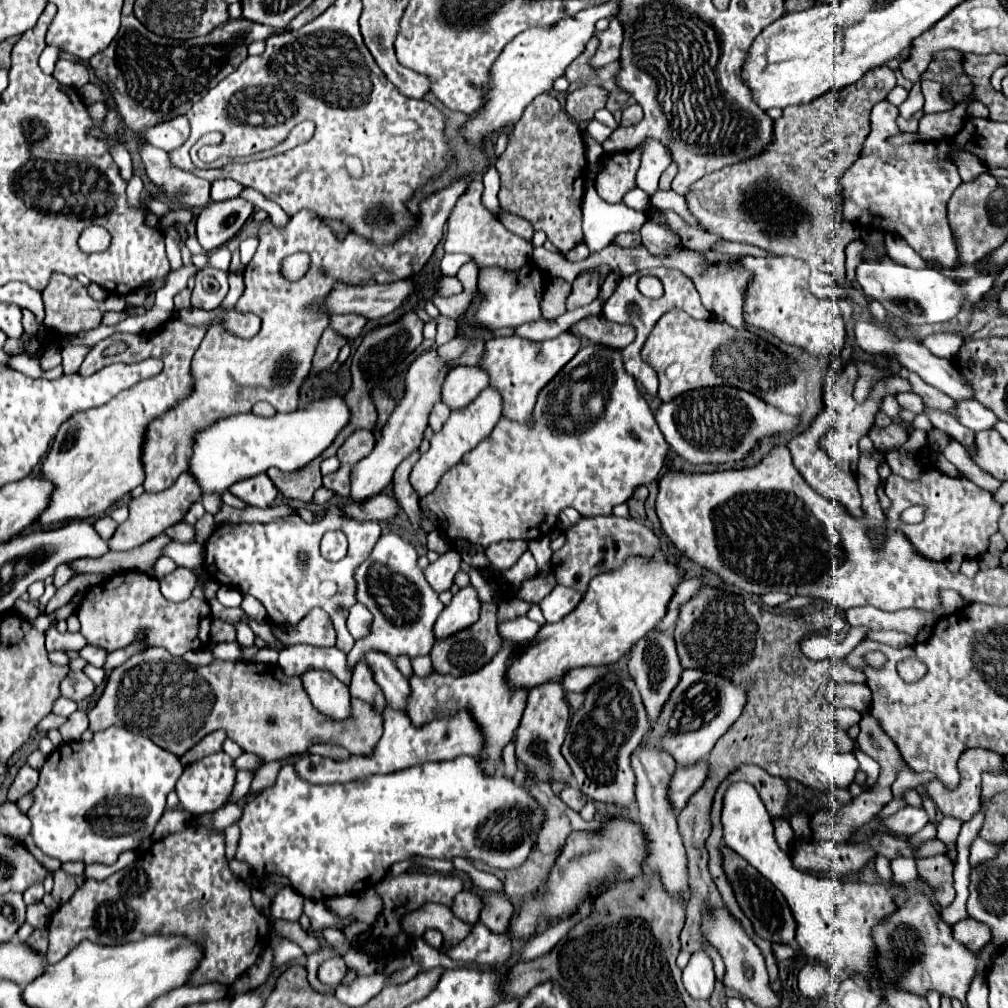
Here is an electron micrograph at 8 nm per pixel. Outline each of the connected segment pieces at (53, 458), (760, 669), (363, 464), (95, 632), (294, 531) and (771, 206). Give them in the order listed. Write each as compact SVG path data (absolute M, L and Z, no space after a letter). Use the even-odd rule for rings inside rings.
M234 306L232 308L222 308L216 318L212 322L208 322L206 326L188 326L186 322L182 322L180 318L170 318L166 320L160 328L152 330L152 332L142 332L142 334L128 334L128 332L114 332L108 338L104 338L102 342L98 342L84 358L82 366L80 366L80 376L90 376L96 370L112 364L112 362L134 362L132 358L150 358L150 356L158 356L164 362L164 368L160 374L156 374L156 378L148 378L144 382L138 382L136 386L132 386L130 390L124 390L122 394L142 394L140 398L112 398L108 404L92 408L92 410L82 410L72 414L72 418L68 418L68 422L64 422L64 426L60 426L54 444L42 464L40 474L44 478L48 478L54 486L56 492L52 494L52 502L50 506L44 510L44 514L40 516L42 524L56 524L62 520L84 520L84 518L100 518L106 514L106 510L110 510L118 500L122 500L126 494L130 494L136 486L140 486L144 482L144 466L142 466L142 448L144 448L144 438L146 438L146 428L152 422L152 418L158 418L160 414L172 410L172 406L176 406L178 402L182 402L184 398L188 398L188 394L192 394L194 390L194 380L190 374L190 362L194 352L198 350L204 334L208 332L210 326L214 324L222 324L222 328L228 334L234 334L238 338L252 338L258 334L260 330L260 318L254 314L242 314L238 312ZM124 340L128 344L128 350L116 356L108 356L104 358L102 352L112 344ZM130 444L136 444L132 448L136 448L136 454L130 454Z
M704 586L694 598L680 606L674 638L682 668L700 668L732 680L750 682L748 704L744 706L742 716L728 728L710 752L708 780L678 814L678 828L688 856L688 884L692 892L686 902L686 924L680 934L680 944L688 952L706 950L708 940L702 936L706 910L726 908L716 884L712 882L706 850L706 840L712 828L712 822L708 822L708 810L712 808L712 798L722 780L728 778L736 766L754 764L772 776L794 778L800 784L826 794L832 794L833 786L840 788L839 780L835 784L833 779L833 766L839 766L839 755L843 753L827 753L827 765L814 768L814 758L818 756L820 746L830 736L838 734L838 728L832 726L834 708L828 704L824 692L832 684L864 684L866 678L862 670L852 668L844 658L818 662L806 658L800 652L800 642L812 634L837 634L846 624L845 618L832 604L804 616L786 612L774 614L754 600L746 600L740 594L712 586Z
M434 350L422 354L414 360L414 364L410 366L410 370L406 374L404 398L398 402L388 424L382 428L382 440L352 470L350 478L352 478L352 498L354 500L364 502L368 496L376 496L382 488L386 488L392 482L392 476L394 476L394 470L398 468L398 464L406 456L410 456L416 448L420 448L424 428L428 426L430 410L432 410L434 402L440 402L440 388L442 388L442 382L446 380L446 376L448 376L446 362L442 362Z
M140 570L120 572L106 578L102 584L92 586L76 610L82 624L82 636L106 652L114 652L144 638L146 646L162 646L170 654L182 658L190 650L198 650L210 640L210 604L204 600L188 598L184 602L168 602L156 578Z
M330 508L328 516L318 524L306 524L302 518L292 522L272 524L220 524L206 542L204 570L210 578L224 586L238 586L242 592L258 598L272 622L296 624L312 608L324 608L338 634L336 646L350 652L354 638L346 630L348 610L356 604L356 580L354 570L380 538L380 526L376 522L356 522L342 518L338 508ZM328 530L342 530L348 536L348 556L340 562L328 562L320 554L320 540ZM298 552L308 552L308 568L298 568Z
M878 66L876 70L868 70L868 74L860 78L860 82L854 82L844 90L830 90L828 94L816 98L816 102L784 108L782 118L774 122L774 138L764 148L764 152L756 154L756 158L746 158L746 162L738 162L736 166L724 166L724 170L706 174L704 178L692 184L692 190L688 190L686 194L690 214L710 234L722 236L732 242L752 244L772 254L780 256L788 254L800 258L808 262L812 268L832 274L838 284L844 284L846 280L844 248L852 240L860 238L860 230L858 226L844 222L840 216L838 210L838 206L842 206L840 178L848 170L848 166L852 166L858 160L862 152L862 144L870 132L872 106L884 100L894 86L896 86L894 72L888 66Z

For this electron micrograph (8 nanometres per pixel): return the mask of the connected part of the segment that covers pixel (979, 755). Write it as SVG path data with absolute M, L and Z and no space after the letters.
M970 748L966 750L960 760L958 760L958 770L960 770L960 786L956 786L956 790L948 790L944 784L940 784L940 780L932 780L926 790L928 796L936 802L936 806L942 810L944 816L956 818L960 822L968 822L976 816L978 812L978 802L980 802L980 778L982 772L1000 772L1002 768L1002 754L996 754L992 750L984 750L984 748Z

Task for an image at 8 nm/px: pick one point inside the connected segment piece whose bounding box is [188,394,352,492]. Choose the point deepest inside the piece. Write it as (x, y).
(239, 447)

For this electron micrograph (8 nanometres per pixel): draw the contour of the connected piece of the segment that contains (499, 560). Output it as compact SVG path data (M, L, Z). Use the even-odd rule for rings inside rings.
M504 540L504 542L488 546L486 554L488 554L488 558L490 558L494 568L508 570L510 566L514 566L514 562L520 558L520 554L524 550L526 550L524 540Z

